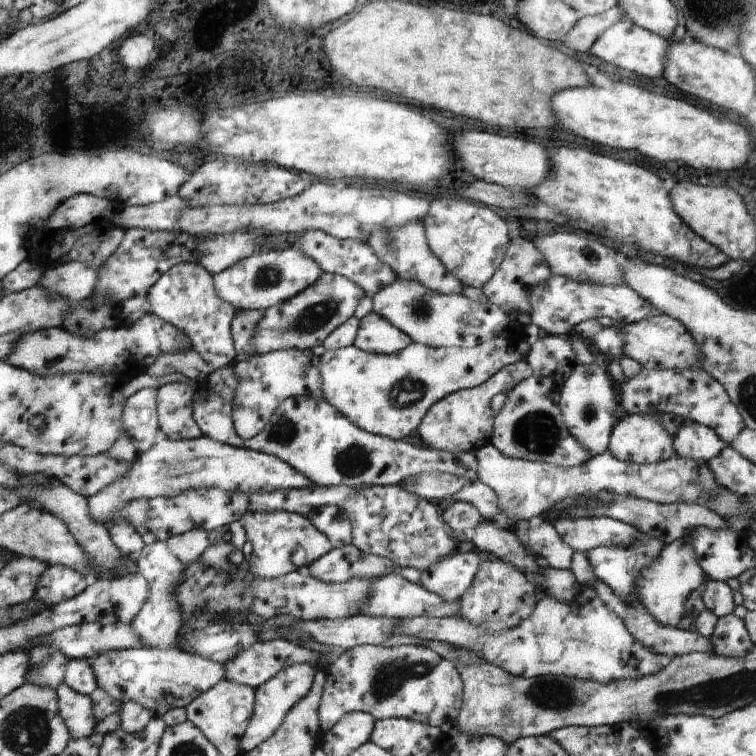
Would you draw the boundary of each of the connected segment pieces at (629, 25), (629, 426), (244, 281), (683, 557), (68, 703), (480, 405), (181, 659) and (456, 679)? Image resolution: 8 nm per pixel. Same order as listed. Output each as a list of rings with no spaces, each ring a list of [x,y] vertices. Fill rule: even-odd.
[[[630,18],[618,19],[611,24],[603,33],[596,38],[594,46],[588,52],[596,56],[599,60],[604,60],[608,64],[620,66],[629,72],[636,72],[646,78],[660,78],[664,76],[666,69],[666,56],[670,50],[670,42],[652,31],[639,27]]]
[[[623,414],[622,420],[614,426],[609,451],[621,461],[630,461],[639,465],[657,463],[672,456],[672,441],[674,438],[661,425],[656,414]]]
[[[297,246],[262,251],[232,265],[222,273],[213,274],[214,286],[220,298],[236,308],[253,310],[256,315],[270,307],[280,305],[314,285],[323,274],[320,264]]]
[[[679,538],[664,545],[657,560],[642,570],[642,578],[638,582],[638,600],[656,622],[664,626],[678,627],[684,618],[684,604],[688,596],[706,580],[704,568],[700,565],[693,546],[687,538]]]
[[[66,683],[60,684],[57,690],[60,702],[60,713],[66,722],[70,722],[70,734],[75,739],[89,737],[96,732],[97,720],[92,716],[92,701],[88,695],[80,694]]]
[[[517,358],[493,374],[484,384],[471,389],[460,389],[435,402],[424,415],[417,433],[430,448],[451,453],[476,453],[478,449],[490,444],[496,414],[492,409],[492,400],[504,395],[516,385],[532,376],[532,368],[526,360]]]
[[[176,645],[166,650],[129,648],[122,650],[109,650],[98,657],[87,660],[97,678],[98,688],[109,694],[114,700],[122,704],[126,701],[140,703],[146,710],[151,710],[152,716],[162,717],[168,710],[175,707],[188,706],[187,701],[194,700],[201,696],[205,690],[213,688],[217,682],[226,678],[226,667],[223,663],[217,663],[203,659],[198,655],[192,655]]]
[[[356,645],[322,670],[325,672],[320,704],[320,727],[323,733],[332,729],[350,711],[371,714],[376,720],[409,718],[428,726],[440,727],[444,722],[456,721],[464,708],[464,679],[457,665],[423,645],[400,645],[391,648]]]

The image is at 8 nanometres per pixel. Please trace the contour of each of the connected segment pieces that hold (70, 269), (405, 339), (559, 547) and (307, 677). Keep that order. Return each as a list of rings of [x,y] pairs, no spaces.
[[[71,261],[67,264],[47,270],[43,274],[41,284],[55,295],[68,299],[70,303],[82,302],[92,298],[100,280],[101,267],[90,268],[88,263]]]
[[[374,311],[360,320],[354,346],[369,353],[391,355],[406,348],[413,340]]]
[[[534,517],[528,521],[527,546],[530,552],[547,566],[568,570],[574,554],[573,548],[564,542],[553,524],[544,521],[543,517]]]
[[[294,663],[279,670],[270,680],[255,688],[255,707],[250,722],[240,739],[240,751],[255,749],[258,744],[263,743],[275,733],[288,711],[311,691],[315,671],[316,668],[308,663]]]

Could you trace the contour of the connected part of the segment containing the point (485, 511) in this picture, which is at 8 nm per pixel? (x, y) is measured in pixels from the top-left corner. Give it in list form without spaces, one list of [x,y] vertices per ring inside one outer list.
[[[481,480],[466,483],[450,498],[454,501],[464,501],[474,505],[479,511],[481,511],[484,519],[490,520],[491,516],[495,515],[499,511],[495,490],[492,490]]]

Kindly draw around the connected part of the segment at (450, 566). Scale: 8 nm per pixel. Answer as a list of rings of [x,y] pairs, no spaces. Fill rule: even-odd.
[[[468,551],[443,558],[420,577],[420,585],[448,602],[458,601],[476,580],[482,561],[478,552]]]

